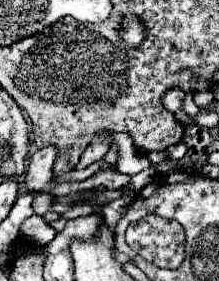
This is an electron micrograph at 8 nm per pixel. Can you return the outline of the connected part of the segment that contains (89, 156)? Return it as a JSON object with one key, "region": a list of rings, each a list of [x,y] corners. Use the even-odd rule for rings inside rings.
{"region":[[[100,132],[100,134],[96,134],[96,138],[88,144],[88,148],[84,150],[84,154],[82,154],[82,158],[80,158],[80,162],[78,162],[78,170],[80,168],[86,168],[86,166],[90,166],[92,162],[96,162],[96,160],[102,160],[104,158],[104,154],[108,152],[108,148],[110,148],[110,136],[108,136],[108,132]]]}

